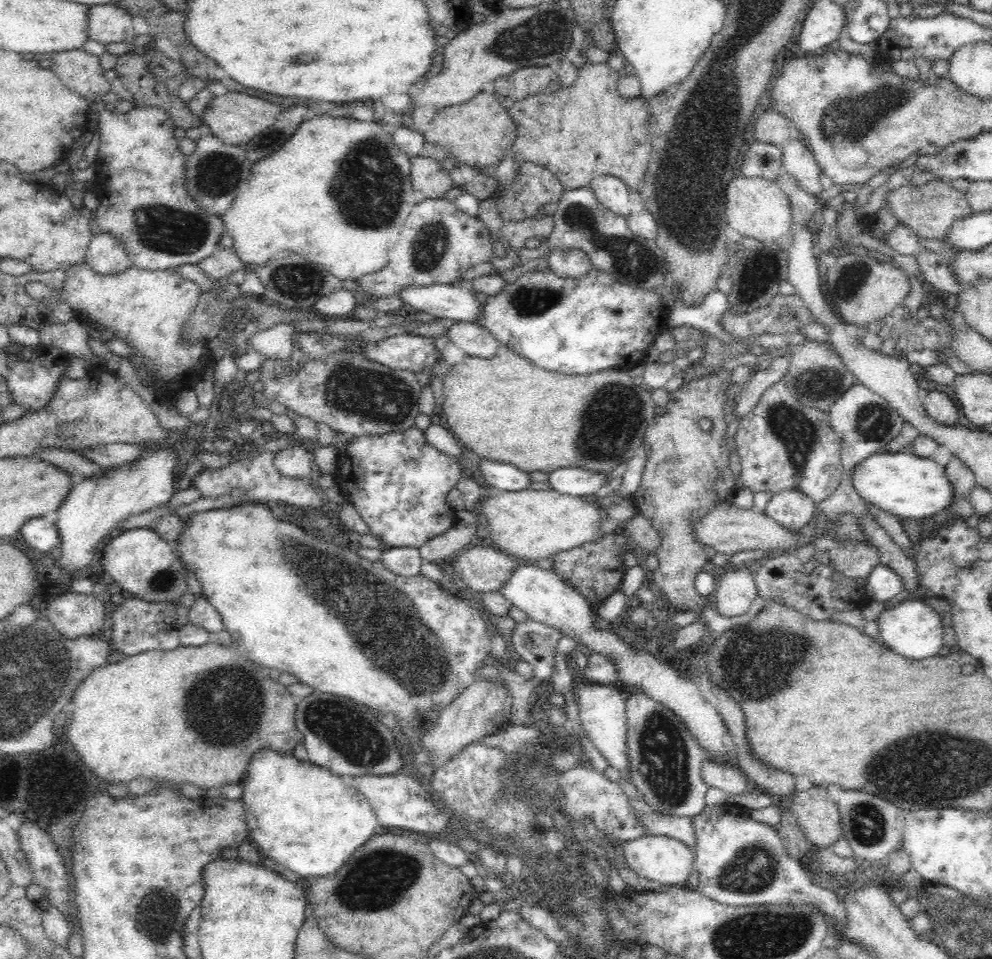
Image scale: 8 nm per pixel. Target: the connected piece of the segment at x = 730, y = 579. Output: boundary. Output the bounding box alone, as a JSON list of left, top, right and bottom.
[713,566,757,618]

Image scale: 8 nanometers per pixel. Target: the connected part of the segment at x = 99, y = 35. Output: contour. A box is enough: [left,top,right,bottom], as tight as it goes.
[86,3,137,45]

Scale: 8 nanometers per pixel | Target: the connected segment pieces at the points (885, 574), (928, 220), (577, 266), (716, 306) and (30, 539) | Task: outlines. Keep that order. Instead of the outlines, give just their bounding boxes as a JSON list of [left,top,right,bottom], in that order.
[[867,565,904,602],[885,178,974,242],[547,250,592,279],[669,289,734,342],[19,512,58,552]]

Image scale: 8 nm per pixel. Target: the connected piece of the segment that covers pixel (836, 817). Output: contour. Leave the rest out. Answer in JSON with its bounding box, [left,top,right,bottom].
[790,786,841,848]

